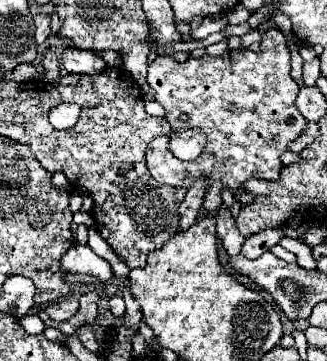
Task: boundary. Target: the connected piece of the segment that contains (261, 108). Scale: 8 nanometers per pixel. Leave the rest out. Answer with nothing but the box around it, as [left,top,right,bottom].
[146,28,306,192]

